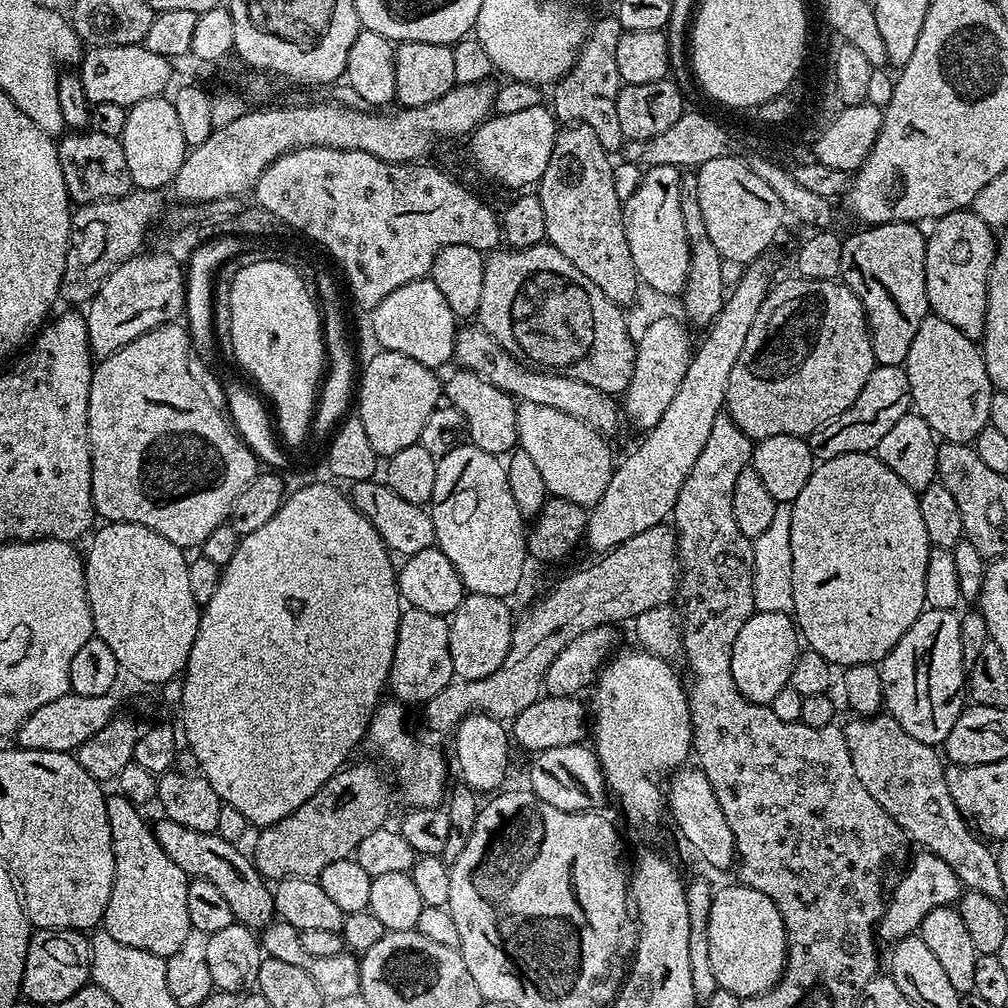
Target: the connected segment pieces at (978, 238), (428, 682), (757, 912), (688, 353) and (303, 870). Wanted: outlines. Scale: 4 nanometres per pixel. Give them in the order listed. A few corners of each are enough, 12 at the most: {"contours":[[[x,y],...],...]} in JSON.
{"contours":[[[971,210],[926,236],[931,315],[983,341],[993,229]],[[405,607],[390,692],[405,706],[452,683],[449,617]],[[739,882],[708,923],[717,985],[747,998],[784,973],[778,906]],[[674,317],[645,326],[622,394],[627,423],[662,418],[692,361]],[[385,769],[335,772],[259,829],[265,880],[319,877],[389,823]]]}

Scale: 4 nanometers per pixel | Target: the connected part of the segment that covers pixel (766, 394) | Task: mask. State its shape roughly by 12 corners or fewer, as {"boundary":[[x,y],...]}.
{"boundary":[[839,279],[784,280],[726,412],[754,442],[830,423],[878,367]]}

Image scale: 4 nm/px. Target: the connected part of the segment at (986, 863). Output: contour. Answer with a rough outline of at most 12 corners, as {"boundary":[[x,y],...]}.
{"boundary":[[893,716],[843,730],[854,774],[967,891],[1003,901],[996,852],[933,745]]}

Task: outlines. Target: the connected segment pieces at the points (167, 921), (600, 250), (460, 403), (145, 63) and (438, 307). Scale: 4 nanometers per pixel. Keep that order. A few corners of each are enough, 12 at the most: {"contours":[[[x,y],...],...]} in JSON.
{"contours":[[[106,799],[102,928],[167,958],[193,928],[190,878],[143,811]],[[590,126],[556,133],[546,240],[606,298],[638,277],[613,161]],[[456,370],[442,396],[470,443],[517,447],[518,404],[477,372]],[[143,44],[89,47],[79,64],[92,105],[161,95],[173,61]],[[431,278],[371,309],[386,352],[440,370],[458,318]]]}

